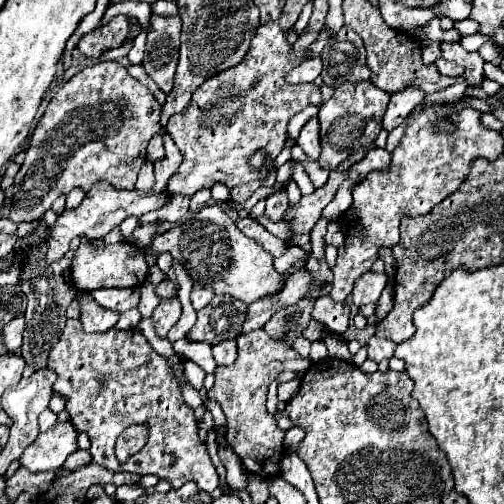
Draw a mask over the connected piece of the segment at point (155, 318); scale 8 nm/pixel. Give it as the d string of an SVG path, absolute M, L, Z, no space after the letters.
M177 297L175 299L163 299L155 307L155 311L151 315L151 321L153 321L157 337L167 337L169 329L179 321L179 317L181 317L181 303L179 303L179 299Z

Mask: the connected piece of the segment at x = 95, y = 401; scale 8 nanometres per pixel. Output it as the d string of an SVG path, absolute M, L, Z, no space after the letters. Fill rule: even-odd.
M67 319L63 335L51 349L47 367L57 373L53 389L65 395L65 409L69 411L71 423L89 435L89 451L95 463L109 471L157 475L159 479L169 481L171 489L179 489L187 481L197 483L205 493L219 487L219 475L207 447L199 439L193 409L183 401L167 359L153 351L139 329L85 333L79 319ZM133 423L147 425L149 439L139 453L119 465L115 441L119 433Z

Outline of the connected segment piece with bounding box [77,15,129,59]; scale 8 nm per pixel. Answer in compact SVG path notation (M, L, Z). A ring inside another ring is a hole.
M117 15L113 17L109 23L97 27L95 31L89 31L87 35L83 35L77 43L77 49L91 59L97 59L105 49L111 47L121 47L123 41L127 39L129 33L129 23L125 15Z

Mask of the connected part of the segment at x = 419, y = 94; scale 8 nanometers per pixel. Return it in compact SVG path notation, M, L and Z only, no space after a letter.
M407 87L407 91L399 91L391 95L391 103L387 105L387 111L383 115L383 129L387 131L395 129L411 113L411 109L423 101L423 97L425 91L415 87Z

